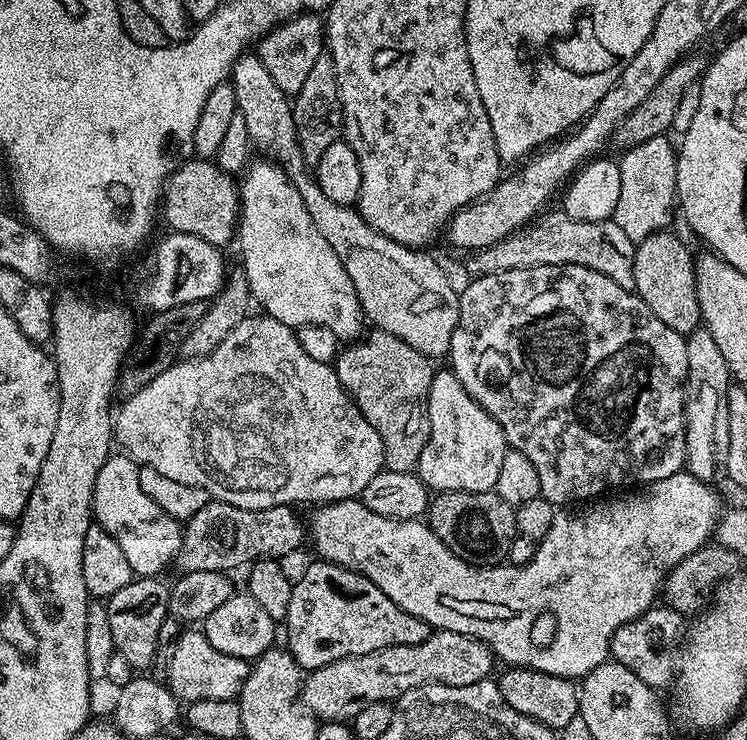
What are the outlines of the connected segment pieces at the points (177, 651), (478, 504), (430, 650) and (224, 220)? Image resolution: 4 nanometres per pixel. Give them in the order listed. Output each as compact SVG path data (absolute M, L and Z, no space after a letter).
M203 631L184 632L176 640L172 653L168 656L168 677L166 683L177 701L191 702L206 698L222 698L236 700L242 686L250 674L252 664L242 658L234 658L234 654L222 654L214 650Z
M442 492L431 497L426 513L426 523L438 534L440 541L458 558L477 566L501 563L510 550L510 542L517 536L515 524L516 508L491 492Z
M432 630L425 640L414 646L386 646L377 652L342 658L338 662L330 662L321 668L311 669L302 684L302 700L307 711L315 716L317 721L348 722L371 703L394 702L399 696L406 694L406 690L414 690L414 686L423 684L470 686L474 682L482 682L493 675L492 664L494 665L492 650L482 641L450 630Z
M189 158L165 183L162 220L169 224L171 231L194 234L217 246L225 246L231 240L233 243L240 223L240 185L212 160Z

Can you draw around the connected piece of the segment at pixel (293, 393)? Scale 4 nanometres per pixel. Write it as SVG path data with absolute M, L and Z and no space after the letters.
M267 314L249 315L222 342L218 342L218 350L206 354L201 360L185 360L172 364L150 386L142 386L138 394L127 397L124 405L119 405L114 416L114 436L125 453L131 456L137 464L158 470L166 478L174 478L174 482L186 482L186 486L202 486L208 491L212 500L221 500L224 504L245 508L251 512L261 512L264 508L274 506L297 506L296 504L335 504L338 500L351 500L359 497L370 486L370 478L374 478L384 468L384 451L382 438L378 438L378 430L366 422L360 413L355 399L345 392L342 382L338 382L338 374L331 363L323 364L315 360L306 349L300 345L297 333L290 326L278 322Z

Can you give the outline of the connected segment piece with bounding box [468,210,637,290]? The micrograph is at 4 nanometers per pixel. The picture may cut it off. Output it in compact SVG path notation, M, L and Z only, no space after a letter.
M563 210L547 212L545 211L539 219L523 230L512 233L505 240L494 242L494 246L475 249L468 260L471 275L489 276L495 272L519 268L573 264L598 270L598 274L606 274L606 278L618 282L618 286L629 290L634 289L637 245L630 238L626 238L622 226L618 226L615 219L602 222L578 222L578 218L570 218Z

